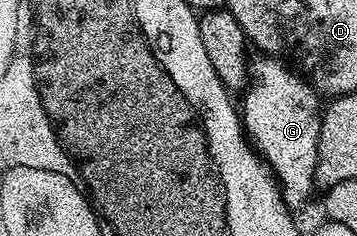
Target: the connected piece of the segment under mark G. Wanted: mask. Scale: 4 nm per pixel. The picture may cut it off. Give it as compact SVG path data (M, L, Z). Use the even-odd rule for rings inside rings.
M261 55L258 58L258 61L254 65L252 62L251 65L252 72L253 69L257 72L257 78L253 82L252 80L248 82L249 90L247 90L248 85L244 90L245 98L239 101L239 117L243 122L246 138L259 154L260 160L271 170L279 186L280 200L293 210L307 204L309 196L313 193L313 181L315 182L317 177L317 145L321 135L323 101L308 80L294 72L284 60L276 59L271 55Z

